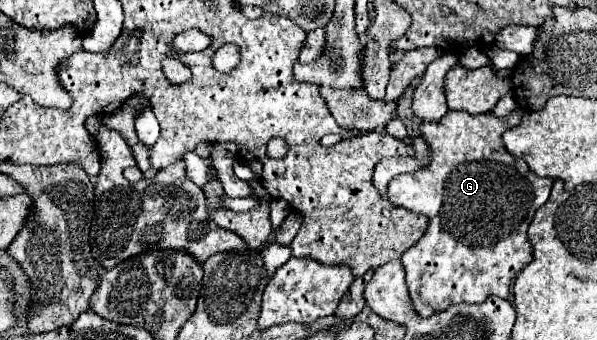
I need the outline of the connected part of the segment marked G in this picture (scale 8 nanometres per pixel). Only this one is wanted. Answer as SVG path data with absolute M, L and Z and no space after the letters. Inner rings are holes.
M521 109L509 113L505 119L497 119L491 113L471 115L467 111L449 111L439 121L423 121L421 137L431 153L429 165L415 173L397 175L387 187L387 199L393 205L417 211L429 219L423 237L401 257L407 271L411 301L421 317L431 317L455 303L483 303L489 295L507 299L513 279L533 259L527 229L535 211L549 199L553 179L535 175L525 161L513 157L501 143L501 135L515 127L517 121L521 121ZM475 241L497 243L475 245Z

